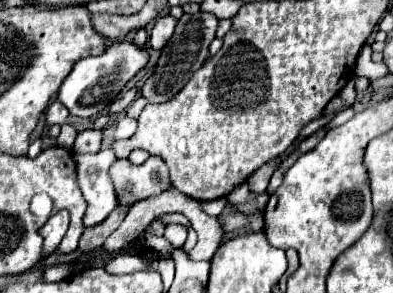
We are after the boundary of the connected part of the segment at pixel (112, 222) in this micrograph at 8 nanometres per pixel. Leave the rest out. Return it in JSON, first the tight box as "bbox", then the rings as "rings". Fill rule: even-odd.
{"bbox":[80,205,132,253],"rings":[[[122,205],[122,207],[118,207],[110,217],[106,217],[100,225],[84,229],[84,235],[82,235],[82,239],[80,239],[80,249],[82,249],[84,253],[98,249],[98,247],[104,243],[104,239],[106,239],[114,229],[118,229],[118,225],[122,223],[122,219],[126,217],[126,213],[128,213],[130,207],[132,207],[132,205],[128,205],[128,207]]]}

